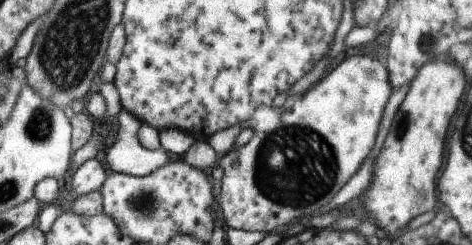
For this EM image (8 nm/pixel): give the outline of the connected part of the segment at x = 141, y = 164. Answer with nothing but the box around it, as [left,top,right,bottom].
[105,108,172,176]

